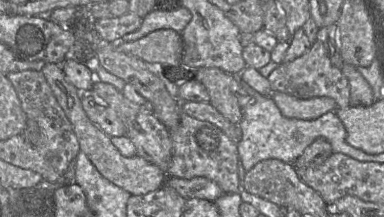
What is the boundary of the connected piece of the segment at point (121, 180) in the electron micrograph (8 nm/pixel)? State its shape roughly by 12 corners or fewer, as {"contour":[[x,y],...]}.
{"contour":[[61,65],[41,72],[72,125],[80,151],[131,195],[156,191],[168,176],[138,155],[123,156],[90,121],[83,93]]}

